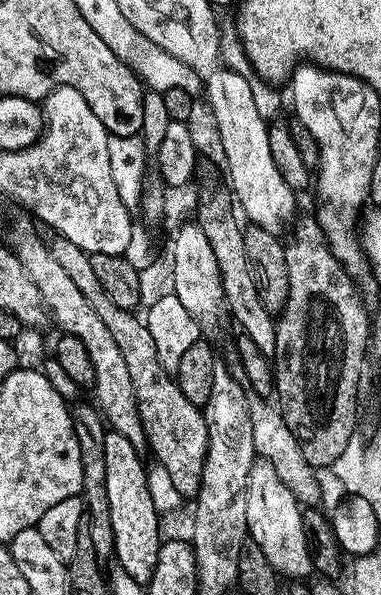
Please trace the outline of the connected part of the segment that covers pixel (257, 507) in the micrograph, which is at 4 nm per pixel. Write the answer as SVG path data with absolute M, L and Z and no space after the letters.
M256 459L249 471L249 487L245 503L245 519L249 539L265 551L269 563L284 578L307 579L312 576L311 552L305 539L305 523L301 502L295 498L293 491L281 483L281 475L273 471L273 463Z

